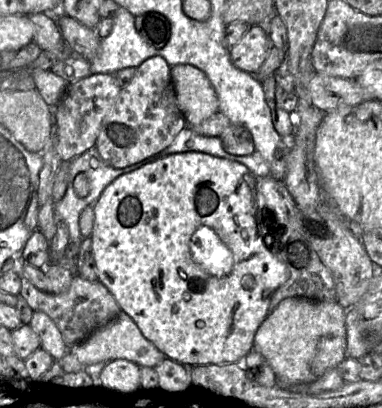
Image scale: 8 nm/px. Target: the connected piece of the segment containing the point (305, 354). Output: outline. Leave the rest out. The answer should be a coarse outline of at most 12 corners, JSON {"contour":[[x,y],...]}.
{"contour":[[284,299],[253,350],[278,384],[311,383],[346,358],[337,301]]}

